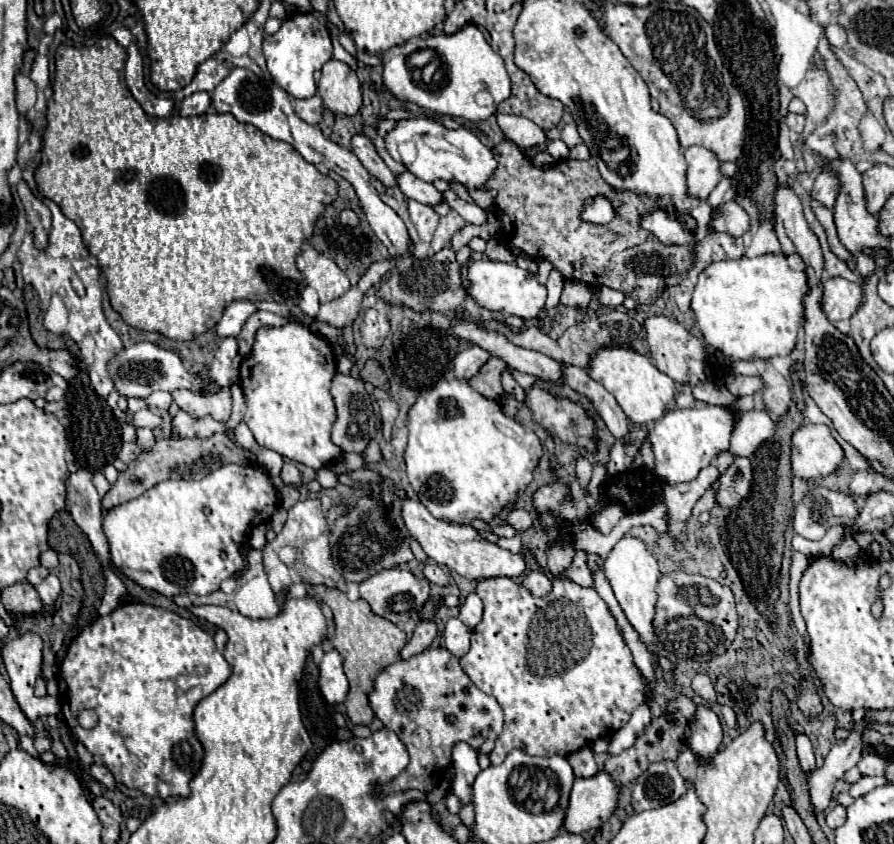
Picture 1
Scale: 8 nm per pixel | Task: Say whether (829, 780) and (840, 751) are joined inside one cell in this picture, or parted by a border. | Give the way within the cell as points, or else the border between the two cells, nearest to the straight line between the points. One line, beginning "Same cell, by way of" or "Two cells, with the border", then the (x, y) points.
Same cell, by way of (832, 766)

